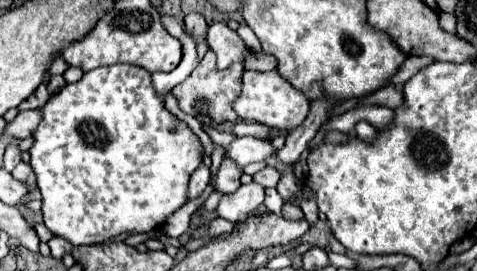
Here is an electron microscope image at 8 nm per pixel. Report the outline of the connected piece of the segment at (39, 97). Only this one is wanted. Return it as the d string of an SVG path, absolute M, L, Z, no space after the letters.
M40 85L26 101L22 101L20 103L20 107L18 107L18 111L24 111L24 109L32 109L32 107L42 107L42 105L46 105L46 101L50 99L50 93L46 91L46 85Z

